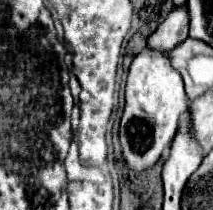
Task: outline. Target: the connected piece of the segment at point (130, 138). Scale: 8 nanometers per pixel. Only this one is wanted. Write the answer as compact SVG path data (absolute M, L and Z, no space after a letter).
M144 49L138 53L130 65L126 81L126 107L120 121L120 145L128 169L142 173L154 167L166 147L172 145L180 117L188 111L188 97L184 93L184 81L178 71L172 69L168 55Z

